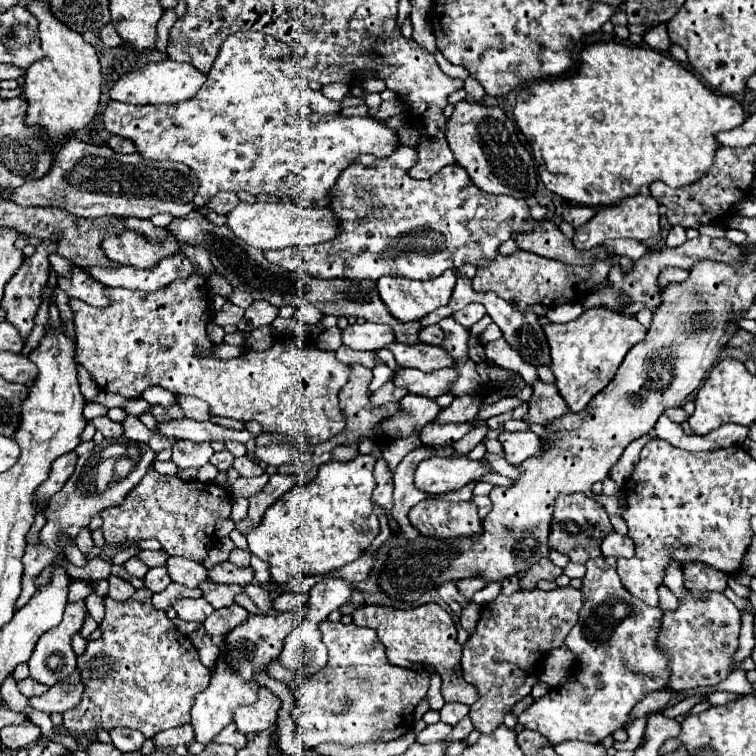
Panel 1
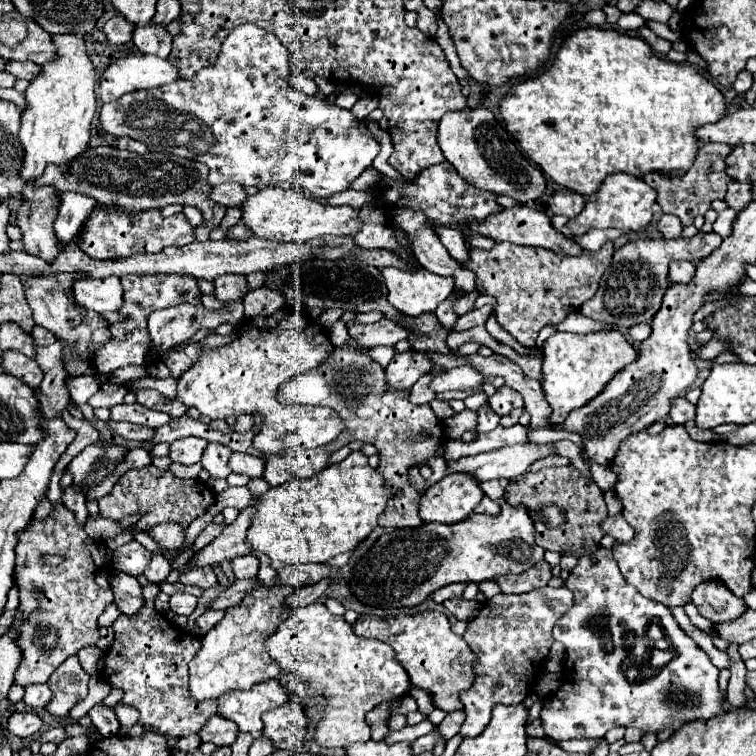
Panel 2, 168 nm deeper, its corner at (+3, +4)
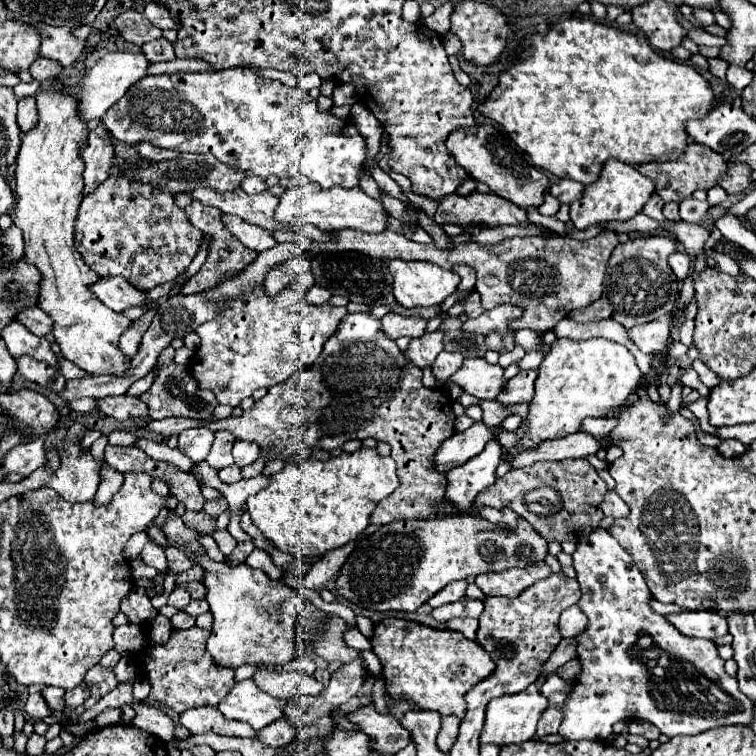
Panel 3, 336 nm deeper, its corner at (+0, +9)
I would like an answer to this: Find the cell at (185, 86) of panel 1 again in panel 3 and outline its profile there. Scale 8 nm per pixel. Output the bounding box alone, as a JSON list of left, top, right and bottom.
[75,53,149,121]

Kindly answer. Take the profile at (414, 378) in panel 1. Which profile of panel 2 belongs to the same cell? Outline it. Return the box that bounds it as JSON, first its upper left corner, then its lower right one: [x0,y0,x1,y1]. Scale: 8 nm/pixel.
[432,366,484,392]

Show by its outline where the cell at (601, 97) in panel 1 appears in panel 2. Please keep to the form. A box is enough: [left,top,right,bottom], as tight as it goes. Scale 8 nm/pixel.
[498,26,726,196]

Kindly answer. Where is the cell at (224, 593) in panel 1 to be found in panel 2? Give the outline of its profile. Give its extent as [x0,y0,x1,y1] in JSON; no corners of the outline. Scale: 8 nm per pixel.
[178,566,218,588]

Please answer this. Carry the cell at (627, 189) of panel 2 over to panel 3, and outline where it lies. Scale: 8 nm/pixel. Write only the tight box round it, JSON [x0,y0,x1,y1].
[571,159,655,229]

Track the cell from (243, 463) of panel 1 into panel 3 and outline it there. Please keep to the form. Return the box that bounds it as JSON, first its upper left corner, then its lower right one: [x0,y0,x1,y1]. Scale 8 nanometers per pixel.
[233,441,259,467]

